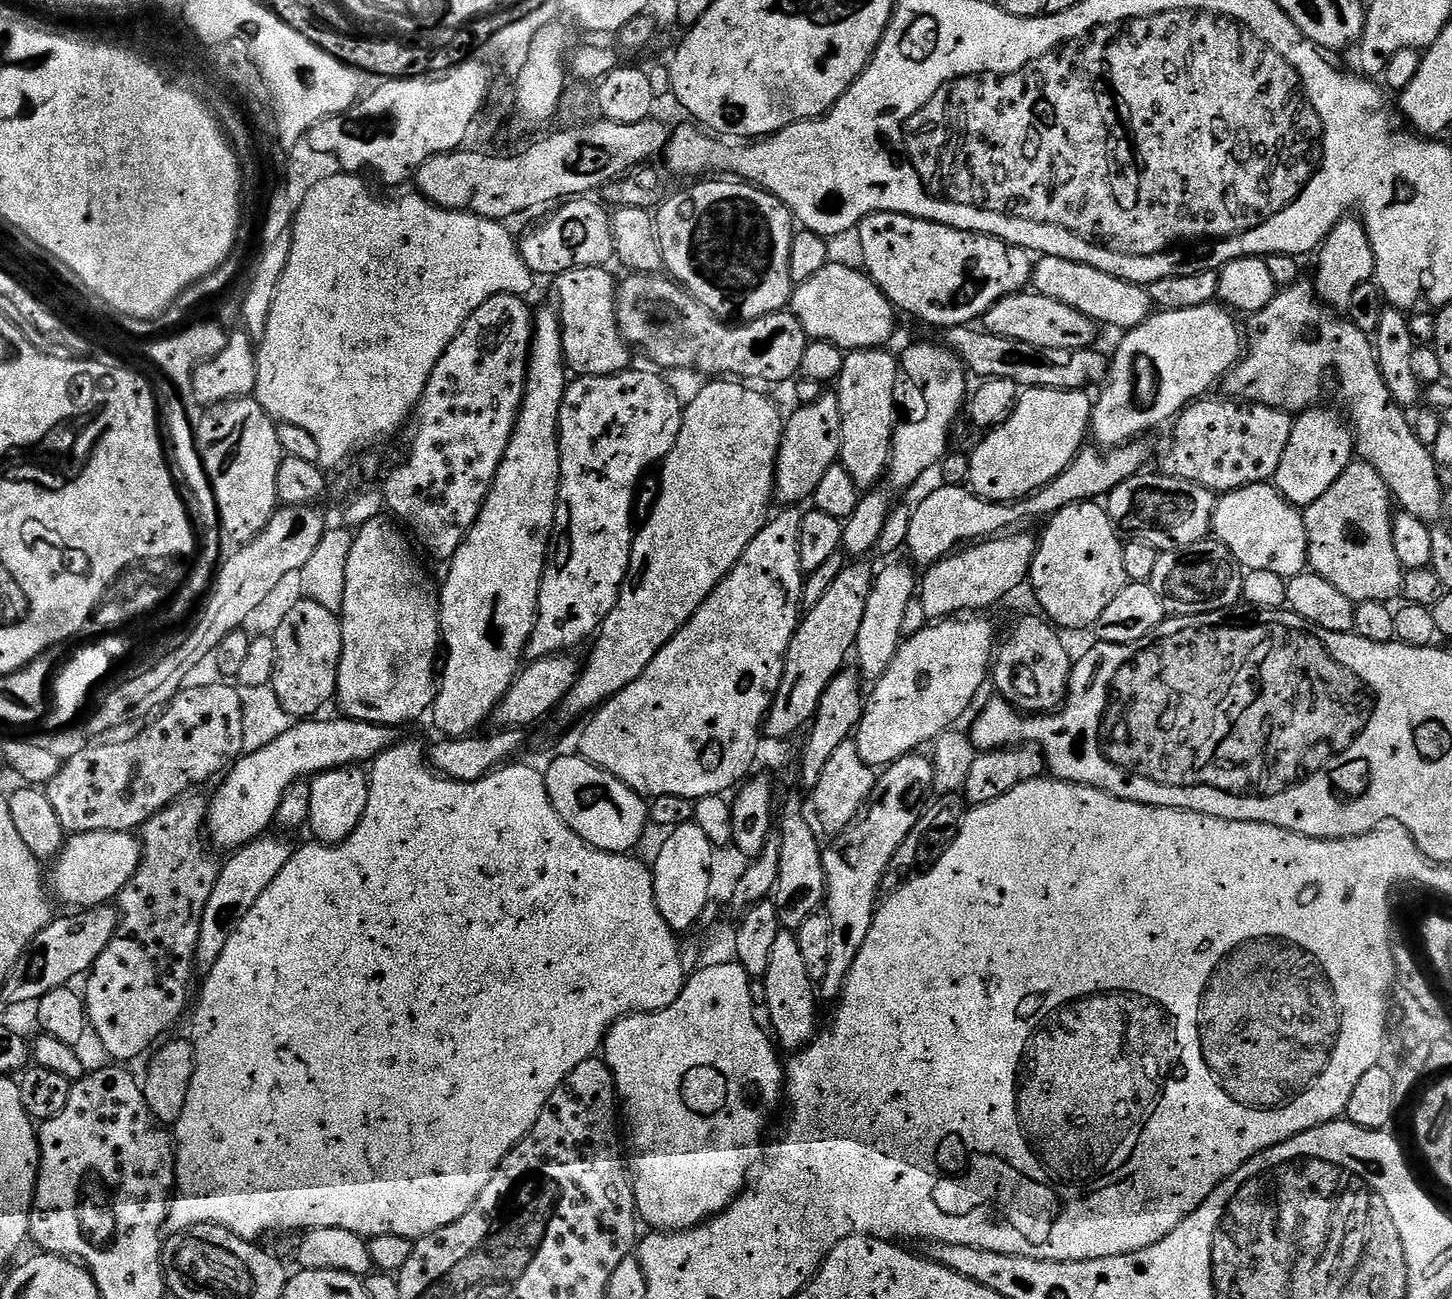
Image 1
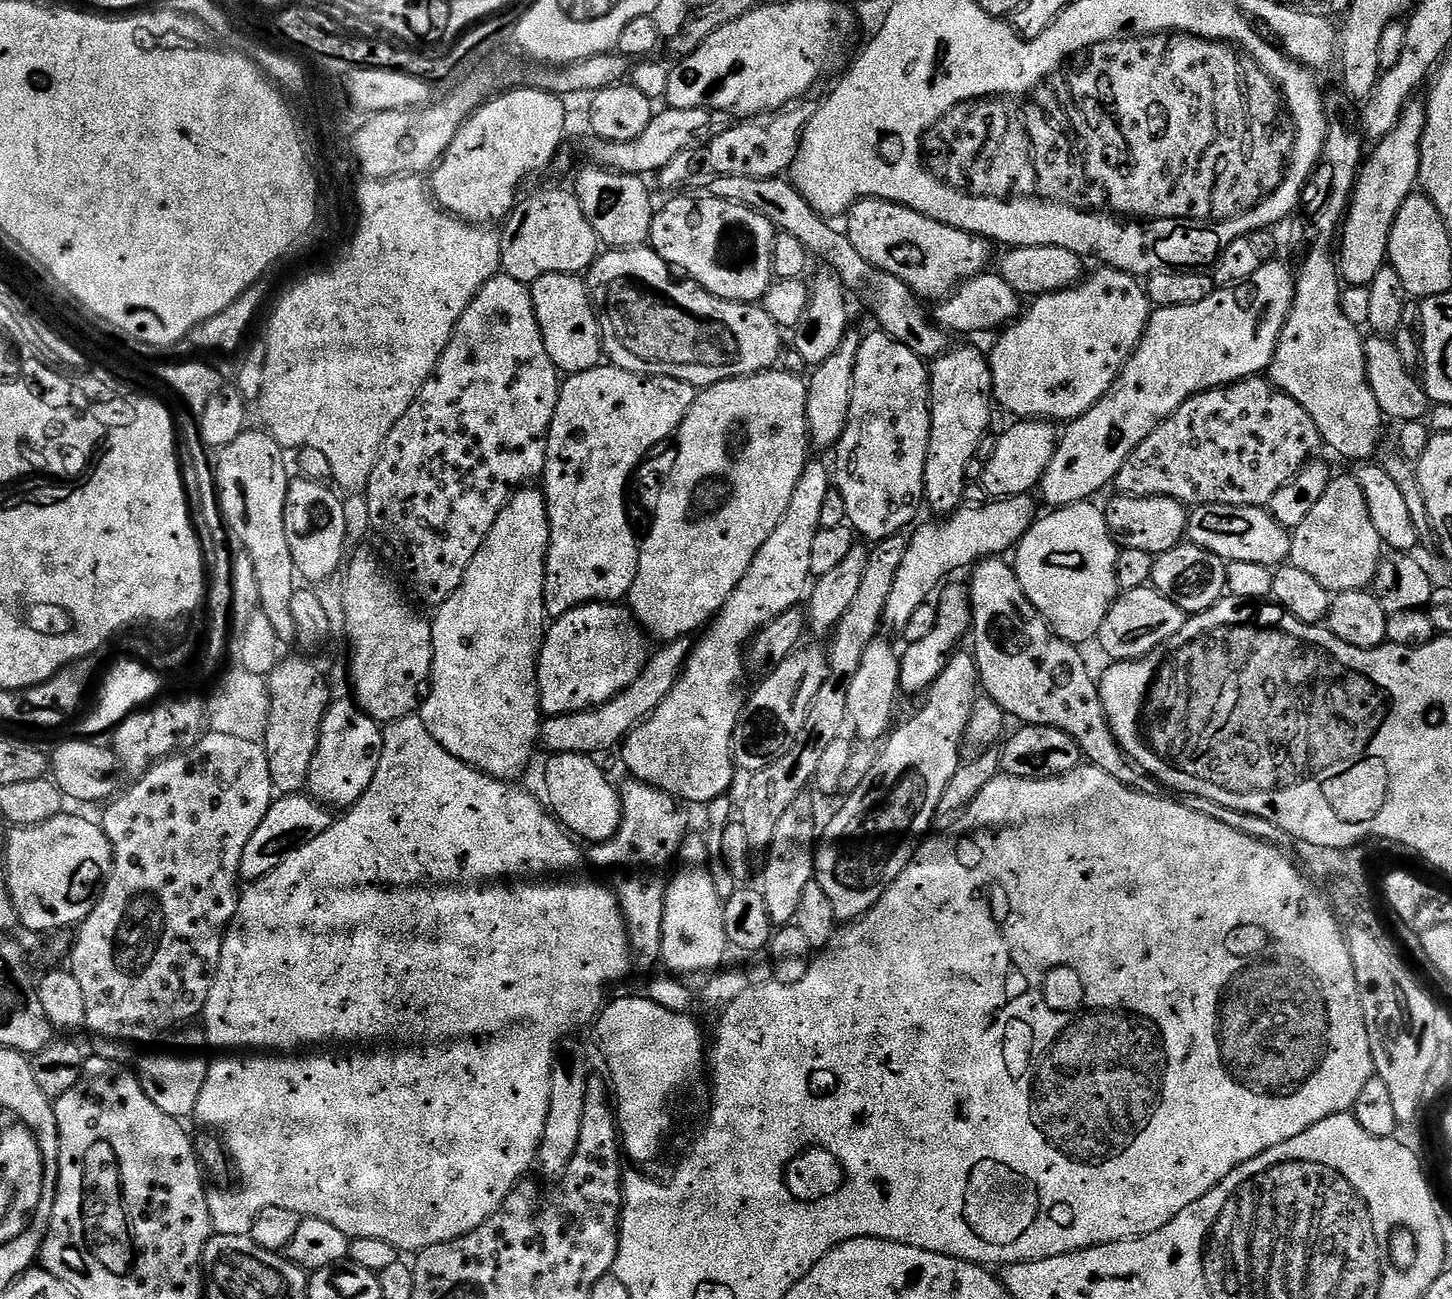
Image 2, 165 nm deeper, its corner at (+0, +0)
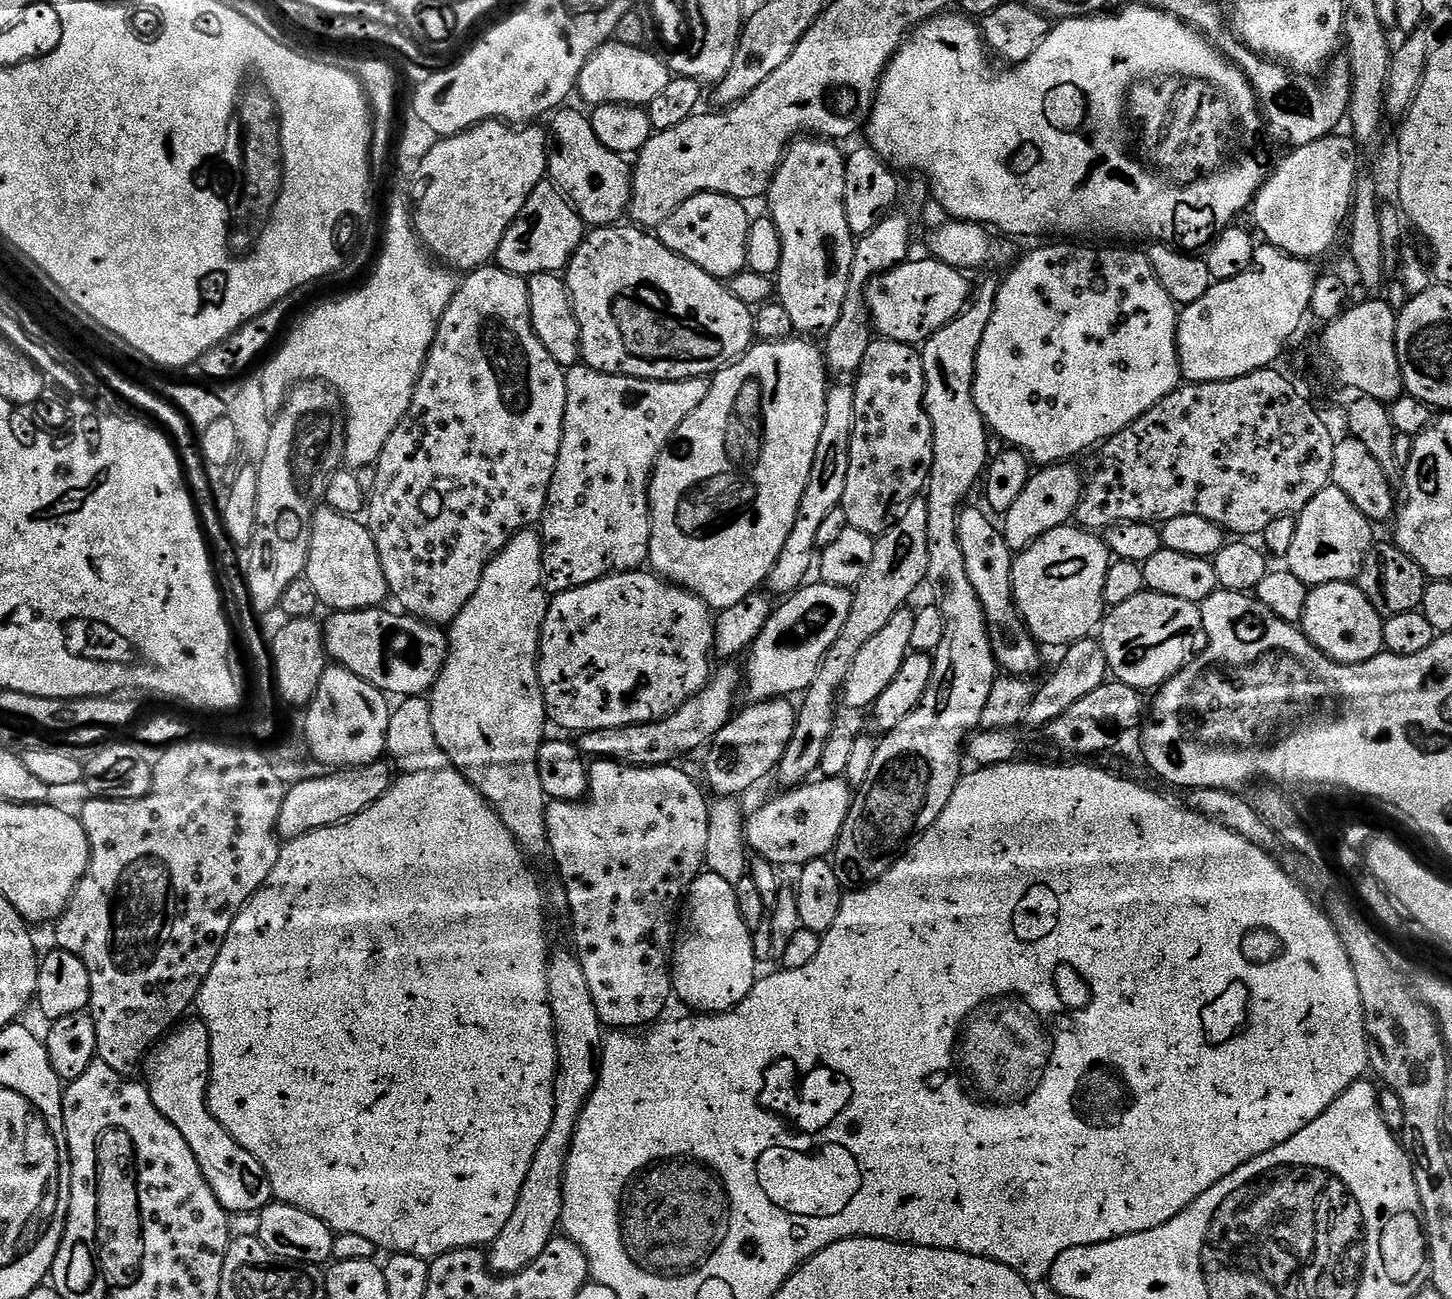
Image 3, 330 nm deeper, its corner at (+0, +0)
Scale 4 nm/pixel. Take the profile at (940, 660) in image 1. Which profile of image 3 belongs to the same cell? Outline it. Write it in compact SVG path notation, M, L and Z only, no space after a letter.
M816 778L789 787L745 819L745 841L753 853L775 866L796 868L823 859L835 849L853 799L853 789L844 778Z

